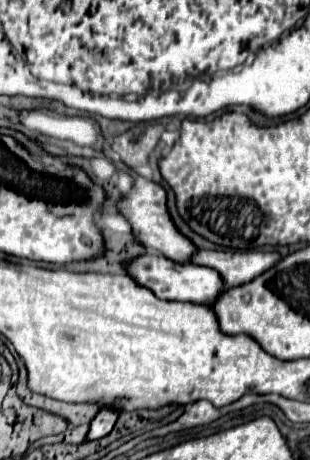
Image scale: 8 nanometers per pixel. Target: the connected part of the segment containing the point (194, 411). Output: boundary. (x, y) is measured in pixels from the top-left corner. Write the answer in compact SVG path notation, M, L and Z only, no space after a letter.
M193 402L193 404L185 406L185 412L183 412L181 418L177 418L173 424L167 424L167 426L161 426L161 428L153 430L149 436L165 436L169 432L211 424L219 416L221 416L221 410L211 406L211 402Z

